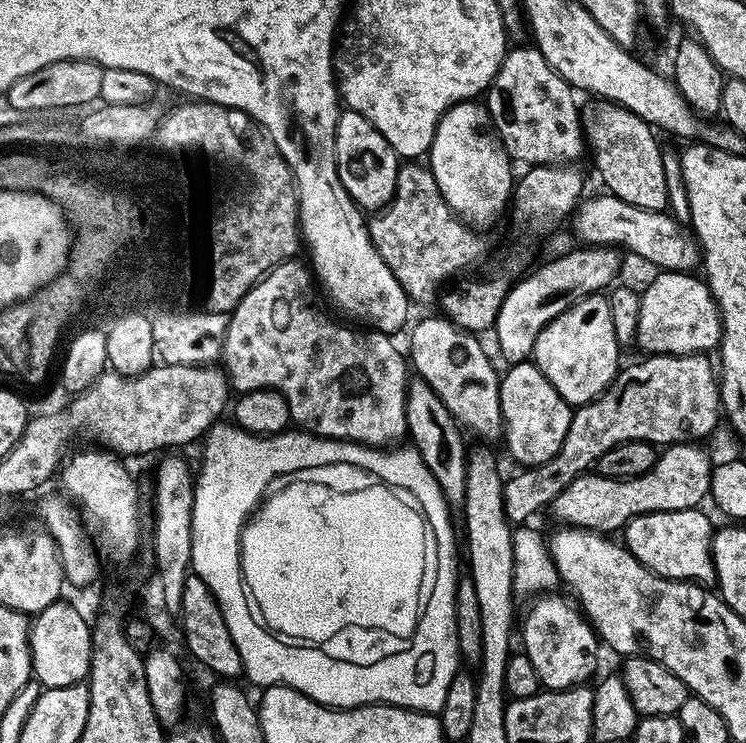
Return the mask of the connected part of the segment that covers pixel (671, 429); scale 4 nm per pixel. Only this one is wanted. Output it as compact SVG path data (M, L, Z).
M692 352L689 356L670 356L667 354L648 354L637 364L625 363L612 379L612 384L596 400L581 404L573 411L570 430L566 430L566 442L562 442L562 450L550 458L550 462L542 462L533 468L525 467L517 476L508 476L504 481L504 509L509 521L520 526L535 514L539 508L547 509L574 482L576 476L583 476L595 465L596 460L606 450L618 446L622 442L641 440L647 444L667 446L669 444L687 444L700 442L716 432L722 420L720 407L720 385L718 372L708 361L707 355Z

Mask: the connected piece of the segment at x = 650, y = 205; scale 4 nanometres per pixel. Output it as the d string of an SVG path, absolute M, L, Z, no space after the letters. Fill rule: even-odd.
M596 98L591 102L593 104L583 105L582 108L582 131L590 156L592 152L592 160L596 163L596 172L608 187L605 189L611 195L622 198L622 202L630 202L630 206L651 212L665 211L668 199L664 154L652 125L610 100Z

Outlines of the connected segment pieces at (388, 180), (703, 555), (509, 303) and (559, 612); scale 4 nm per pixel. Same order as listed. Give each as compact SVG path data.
M344 110L336 120L336 165L342 186L360 209L383 210L392 200L398 171L396 151L362 114Z
M700 508L673 512L651 512L634 518L622 529L622 543L633 558L645 564L655 576L666 580L709 582L716 579L716 564L712 561L714 524Z
M576 247L580 248L558 257L557 260L546 261L541 268L533 267L527 275L515 281L506 294L498 310L494 333L496 332L496 344L508 362L527 361L531 357L538 334L550 321L558 318L558 314L566 311L571 304L577 304L582 298L603 293L613 283L611 280L619 274L621 253L615 247Z
M541 595L524 620L522 651L530 658L530 662L534 662L541 685L548 690L584 686L597 675L598 637L592 625L575 607L572 609L562 597L556 595Z

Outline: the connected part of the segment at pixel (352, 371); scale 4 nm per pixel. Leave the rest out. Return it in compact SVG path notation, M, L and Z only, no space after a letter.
M296 258L284 260L271 268L232 309L222 341L222 369L229 384L240 394L263 388L280 392L288 403L291 423L314 436L369 446L399 445L408 434L406 394L410 368L405 357L400 357L399 350L392 345L391 335L343 328L316 308L312 301L313 273L298 261Z

